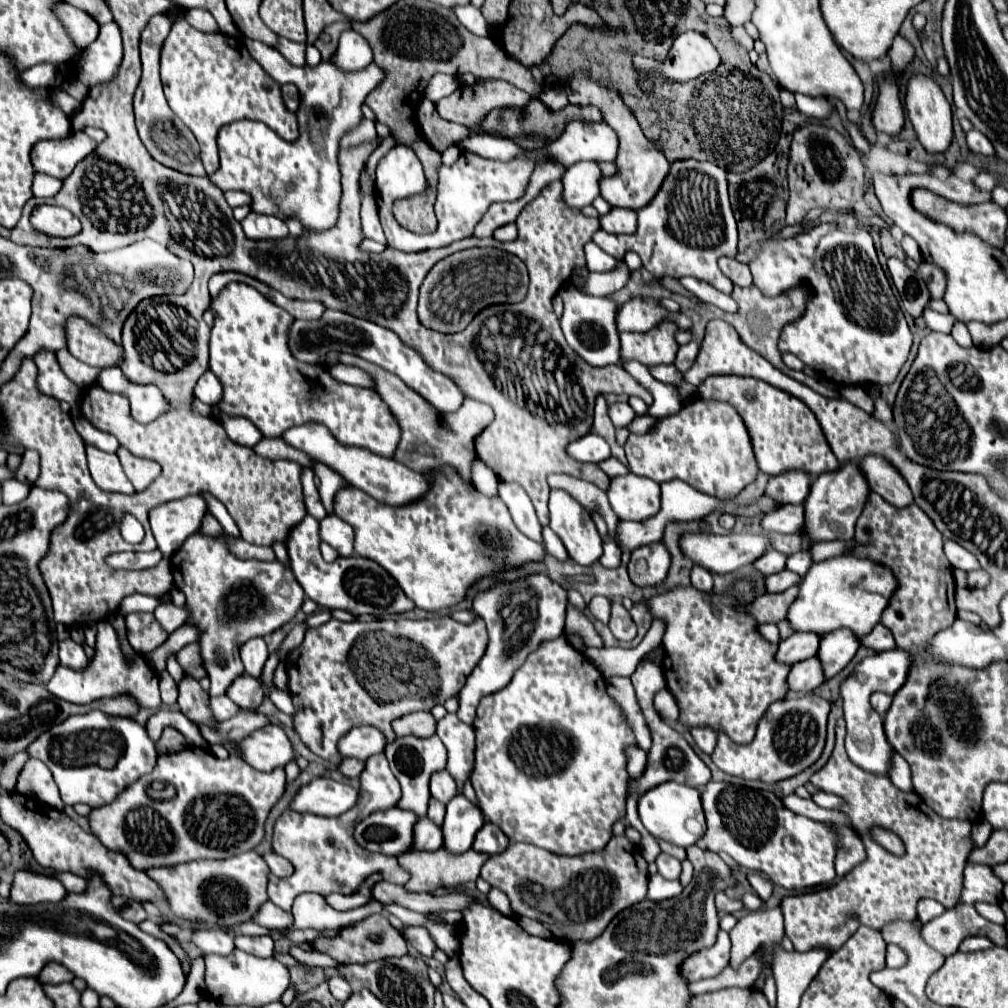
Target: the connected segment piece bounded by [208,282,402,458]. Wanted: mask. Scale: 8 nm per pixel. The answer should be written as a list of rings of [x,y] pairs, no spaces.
[[[242,282],[224,286],[210,300],[208,310],[214,312],[210,370],[224,390],[216,404],[222,414],[252,420],[266,438],[278,438],[294,426],[320,422],[346,446],[364,446],[376,454],[394,456],[402,434],[398,418],[376,398],[372,388],[336,382],[324,364],[296,360],[288,348],[288,330],[294,318],[286,310]]]

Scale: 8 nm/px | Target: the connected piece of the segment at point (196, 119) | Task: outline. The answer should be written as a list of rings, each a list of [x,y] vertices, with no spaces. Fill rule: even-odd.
[[[186,20],[174,22],[160,52],[160,74],[170,108],[192,130],[200,144],[208,176],[218,170],[216,134],[220,126],[232,120],[262,120],[280,138],[288,142],[298,138],[296,116],[286,110],[280,96],[280,84],[276,84],[248,54],[246,46],[232,36],[222,32],[200,32]]]

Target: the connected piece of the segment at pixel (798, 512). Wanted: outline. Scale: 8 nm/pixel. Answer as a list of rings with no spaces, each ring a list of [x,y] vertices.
[[[782,506],[780,510],[768,512],[762,516],[760,526],[766,532],[784,532],[784,534],[798,534],[804,526],[804,506]]]

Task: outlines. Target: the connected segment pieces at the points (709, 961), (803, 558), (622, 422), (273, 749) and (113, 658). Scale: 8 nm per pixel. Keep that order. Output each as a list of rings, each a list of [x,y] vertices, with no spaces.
[[[720,930],[716,944],[704,950],[694,952],[680,964],[680,974],[688,982],[696,982],[700,978],[712,978],[730,964],[730,936]]]
[[[796,552],[792,556],[788,556],[788,562],[786,562],[786,570],[792,570],[800,576],[804,576],[810,568],[812,560],[810,560],[810,554],[808,552]]]
[[[616,402],[612,406],[608,406],[608,416],[614,422],[616,428],[624,428],[628,422],[632,422],[632,418],[636,416],[634,410],[628,406],[628,402]]]
[[[266,726],[262,730],[256,730],[248,738],[240,740],[238,746],[240,746],[242,758],[250,766],[262,772],[284,768],[288,762],[298,758],[282,726]]]
[[[98,624],[96,656],[90,660],[88,668],[82,672],[76,672],[72,668],[60,666],[56,670],[56,674],[52,676],[52,680],[46,684],[46,690],[50,694],[56,694],[58,698],[64,698],[66,702],[72,702],[72,704],[90,704],[92,700],[116,696],[122,692],[134,696],[142,708],[158,708],[162,704],[160,692],[158,692],[158,676],[156,676],[154,668],[150,666],[148,660],[144,660],[144,656],[138,656],[134,660],[134,664],[128,666],[120,652],[116,632],[110,624]]]

